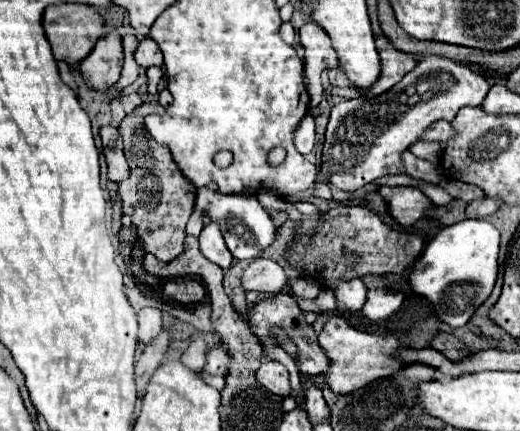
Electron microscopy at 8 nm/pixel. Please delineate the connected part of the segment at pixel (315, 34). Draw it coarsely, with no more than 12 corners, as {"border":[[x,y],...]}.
{"border":[[314,21],[300,29],[310,107],[324,91],[322,69],[338,67],[328,33]]}

